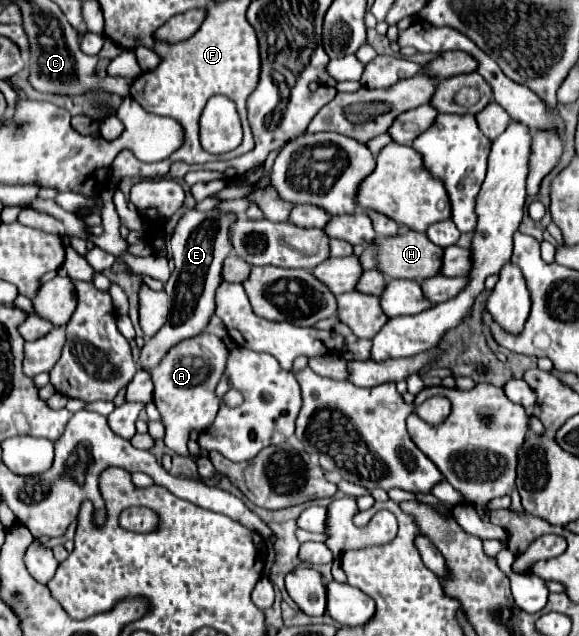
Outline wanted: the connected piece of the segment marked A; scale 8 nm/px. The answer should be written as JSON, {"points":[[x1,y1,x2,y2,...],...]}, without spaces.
{"points":[[203,332,171,348,169,354,161,360,161,364,151,370,155,384,153,402,163,416,163,424,167,430,165,444,175,454,191,456,187,448,189,432,191,430,201,432,209,428,209,424,213,424,219,410,219,398,215,398,215,386,219,384,225,372,227,358,229,358,229,348,225,346,225,342,213,334]]}

